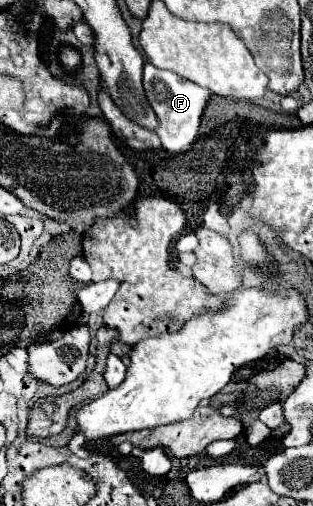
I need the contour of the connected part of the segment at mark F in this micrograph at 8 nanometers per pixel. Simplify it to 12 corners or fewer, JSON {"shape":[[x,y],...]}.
{"shape":[[145,63],[143,87],[171,153],[199,133],[211,91]]}

